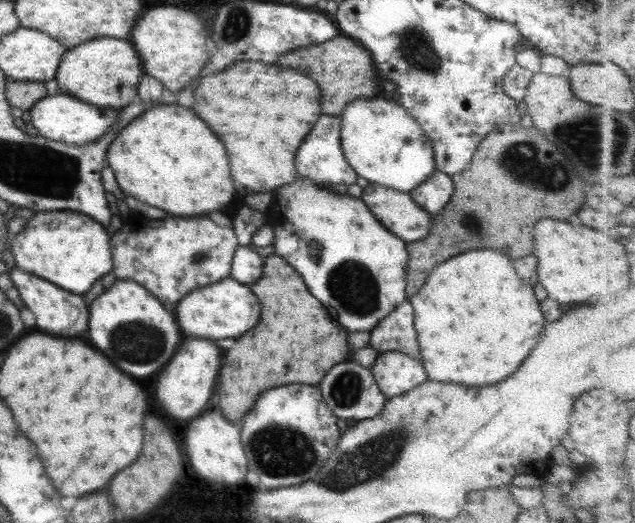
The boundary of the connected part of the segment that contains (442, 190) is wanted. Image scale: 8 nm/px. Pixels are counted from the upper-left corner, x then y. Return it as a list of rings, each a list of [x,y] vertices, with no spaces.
[[[435,170],[424,183],[408,193],[408,196],[431,217],[438,214],[452,196],[451,178]]]

